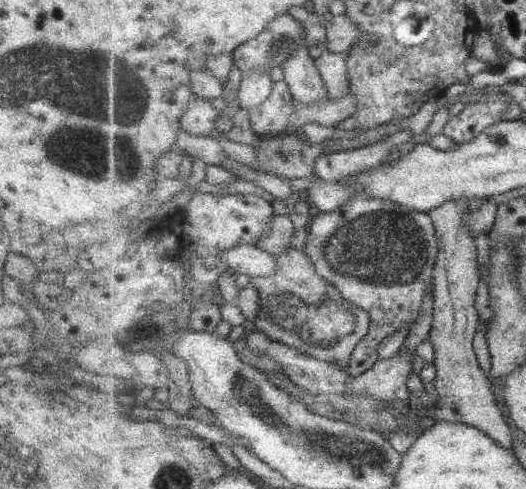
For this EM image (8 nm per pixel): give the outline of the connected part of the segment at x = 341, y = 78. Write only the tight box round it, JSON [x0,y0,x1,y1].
[315,49,351,100]

